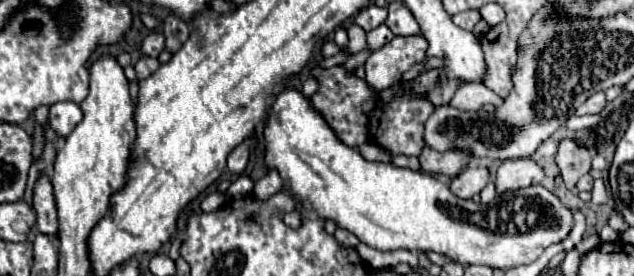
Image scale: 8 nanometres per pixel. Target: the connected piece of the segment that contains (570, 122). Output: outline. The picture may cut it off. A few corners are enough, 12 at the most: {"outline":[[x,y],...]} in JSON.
{"outline":[[599,114],[572,115],[565,123],[570,130],[595,128]]}

